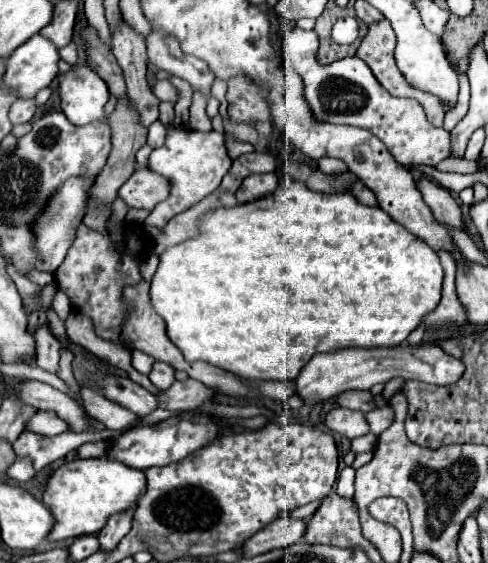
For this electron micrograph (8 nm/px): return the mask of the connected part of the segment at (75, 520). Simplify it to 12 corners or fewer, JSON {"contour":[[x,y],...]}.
{"contour":[[102,458],[62,464],[42,502],[52,542],[98,534],[136,506],[146,472]]}

